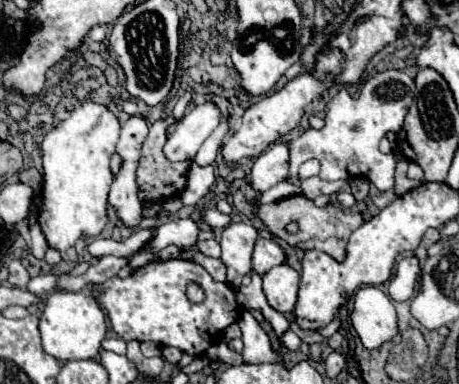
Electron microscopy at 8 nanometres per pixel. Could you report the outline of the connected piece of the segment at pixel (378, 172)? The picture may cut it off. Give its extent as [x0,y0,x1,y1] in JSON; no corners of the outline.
[286,69,414,191]

